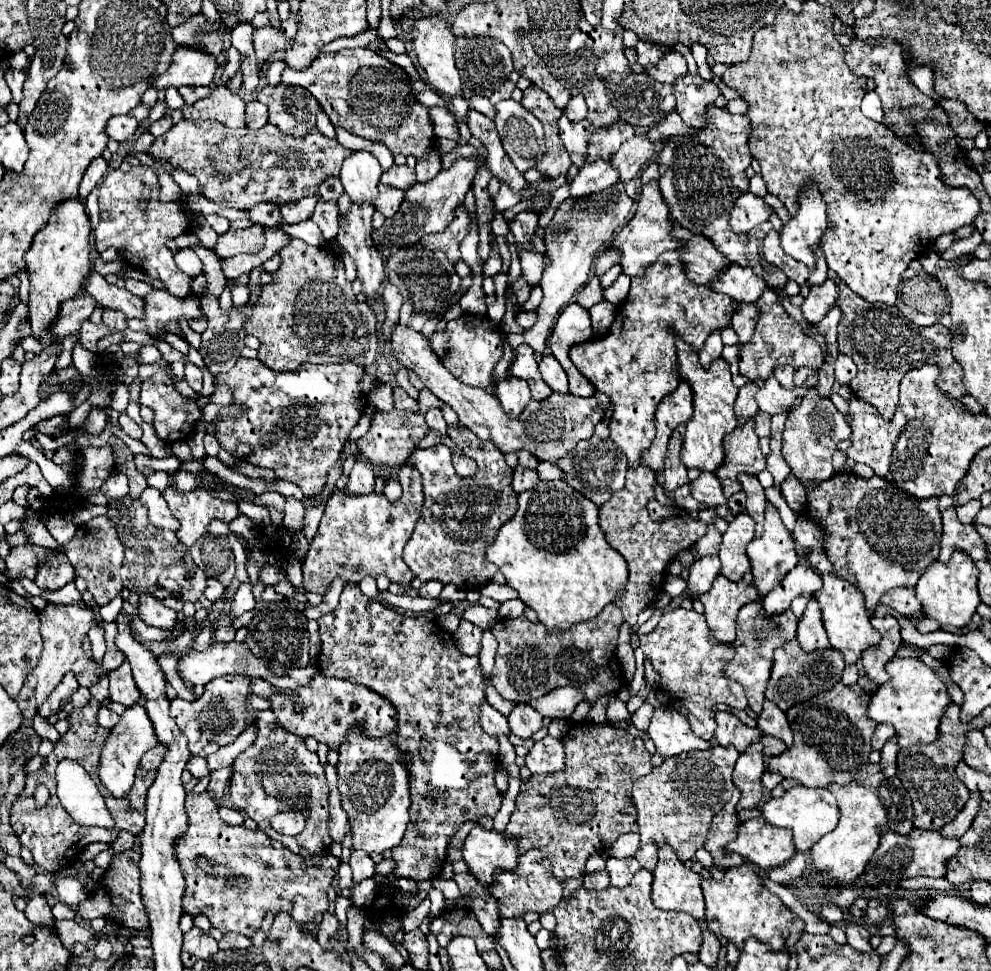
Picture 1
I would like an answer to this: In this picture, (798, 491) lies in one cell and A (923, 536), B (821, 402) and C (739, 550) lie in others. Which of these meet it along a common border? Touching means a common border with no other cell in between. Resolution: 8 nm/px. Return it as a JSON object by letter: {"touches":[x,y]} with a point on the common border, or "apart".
{"A":{"touches":[806,499]},"B":{"touches":[799,480]},"C":"apart"}

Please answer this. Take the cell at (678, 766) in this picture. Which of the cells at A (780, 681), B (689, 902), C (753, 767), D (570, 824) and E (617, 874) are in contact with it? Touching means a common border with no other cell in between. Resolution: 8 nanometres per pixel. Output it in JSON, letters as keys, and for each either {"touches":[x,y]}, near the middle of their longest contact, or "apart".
{"A":"apart","B":{"touches":[673,848]},"C":{"touches":[733,769]},"D":{"touches":[632,796]},"E":{"touches":[638,862]}}

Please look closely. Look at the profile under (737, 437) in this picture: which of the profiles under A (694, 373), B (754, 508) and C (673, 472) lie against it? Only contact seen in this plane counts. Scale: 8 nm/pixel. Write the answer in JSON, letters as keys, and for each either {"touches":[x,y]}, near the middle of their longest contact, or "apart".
{"A":{"touches":[723,449]},"B":{"touches":[747,474]},"C":"apart"}

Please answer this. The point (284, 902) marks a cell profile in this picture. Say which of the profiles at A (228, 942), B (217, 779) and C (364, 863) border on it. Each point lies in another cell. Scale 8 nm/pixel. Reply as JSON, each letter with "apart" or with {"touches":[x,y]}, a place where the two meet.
{"A":{"touches":[238,934]},"B":{"touches":[211,797]},"C":"apart"}

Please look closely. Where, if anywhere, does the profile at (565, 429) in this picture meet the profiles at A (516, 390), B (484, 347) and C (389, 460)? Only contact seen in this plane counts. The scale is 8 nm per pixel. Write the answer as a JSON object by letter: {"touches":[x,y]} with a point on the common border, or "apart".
{"A":{"touches":[506,412]},"B":{"touches":[460,380]},"C":{"touches":[434,394]}}

